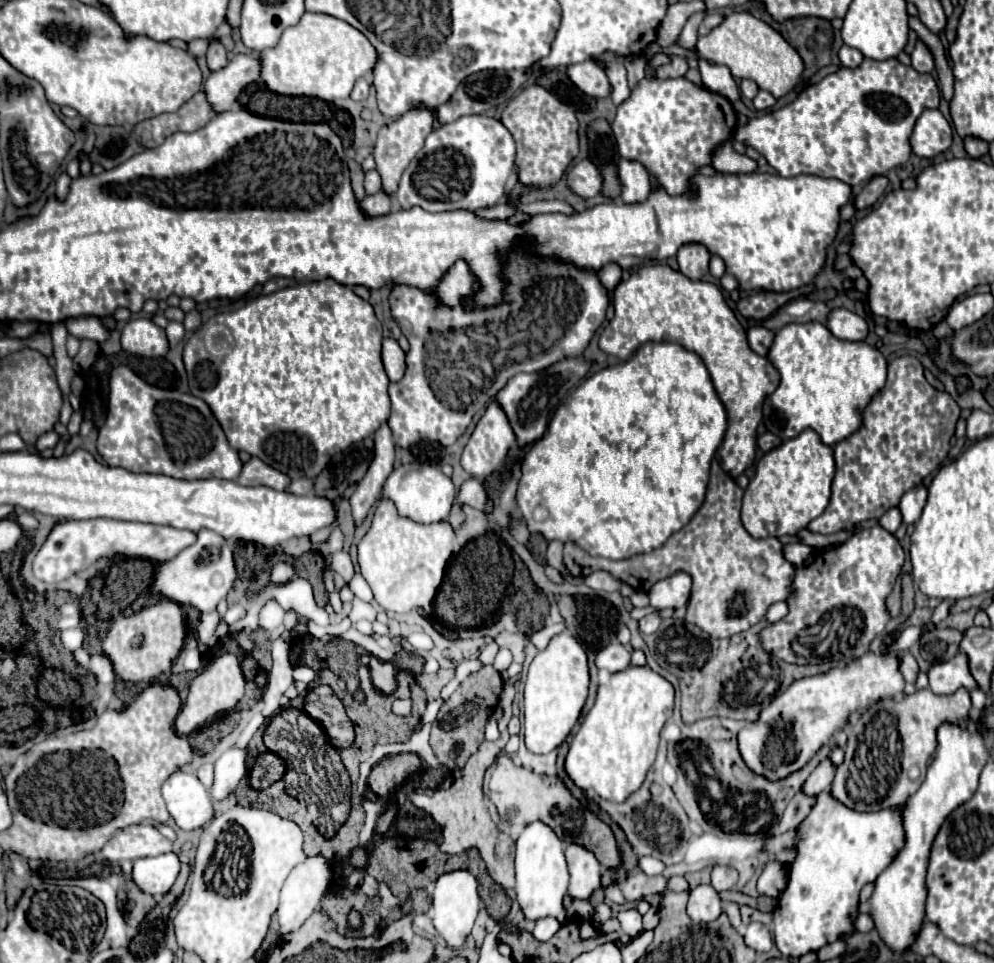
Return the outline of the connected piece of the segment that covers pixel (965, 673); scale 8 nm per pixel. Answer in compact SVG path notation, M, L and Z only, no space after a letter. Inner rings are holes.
M957 653L951 661L937 663L929 671L929 689L937 695L953 695L959 687L977 689L977 683L967 667L967 655Z

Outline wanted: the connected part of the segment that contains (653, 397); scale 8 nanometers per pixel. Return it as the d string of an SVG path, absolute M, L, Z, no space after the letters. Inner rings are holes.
M645 343L629 361L621 365L607 367L595 375L591 375L585 383L581 383L561 407L555 409L549 427L545 435L531 445L531 449L523 455L521 459L521 477L519 477L519 487L517 487L517 511L521 519L525 521L529 533L539 533L547 541L561 541L561 543L575 543L583 551L595 557L605 557L605 559L629 559L631 555L647 553L653 551L655 547L661 547L675 531L683 529L689 521L691 515L703 505L705 491L707 491L707 479L709 479L709 467L715 451L719 449L723 435L727 431L727 413L721 403L721 399L715 393L715 387L711 383L709 371L703 363L703 359L687 349L683 349L677 343ZM537 511L543 511L543 515L537 515Z

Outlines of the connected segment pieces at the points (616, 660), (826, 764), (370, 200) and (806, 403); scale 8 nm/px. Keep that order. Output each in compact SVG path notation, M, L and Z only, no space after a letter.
M611 643L597 653L597 667L607 669L609 673L619 673L631 663L631 649L621 643Z
M825 759L825 761L821 761L819 765L817 765L817 769L809 775L809 779L805 781L805 785L803 785L803 795L811 795L811 797L817 797L831 781L833 781L833 777L835 777L835 769L833 769L833 765L831 765L831 761L829 759Z
M383 191L371 195L371 197L365 197L363 201L359 201L359 207L365 215L371 215L371 217L379 217L379 215L387 215L389 209L391 209L391 197L385 195Z
M815 321L785 325L775 335L775 341L769 351L769 359L779 371L781 383L763 403L763 423L771 433L781 437L783 441L793 439L805 429L817 431L825 445L837 445L839 441L847 439L861 427L863 409L885 387L885 377L887 377L887 361L875 347L863 341L837 339L823 323L815 323Z

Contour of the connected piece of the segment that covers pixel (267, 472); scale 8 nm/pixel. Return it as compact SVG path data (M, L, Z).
M251 457L251 461L247 461L243 465L243 471L241 471L237 481L241 485L265 485L265 487L271 487L277 491L287 489L287 483L291 483L291 479L285 473L275 471L273 467L265 465L257 457Z

